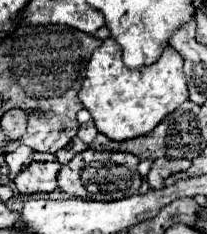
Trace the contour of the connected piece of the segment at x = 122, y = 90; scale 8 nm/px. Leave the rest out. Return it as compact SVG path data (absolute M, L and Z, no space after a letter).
M106 39L92 53L86 79L80 89L80 101L90 111L96 129L112 141L126 141L150 133L186 99L188 89L182 73L182 57L172 47L164 49L160 61L150 67L126 69L122 61L122 49L114 39Z

